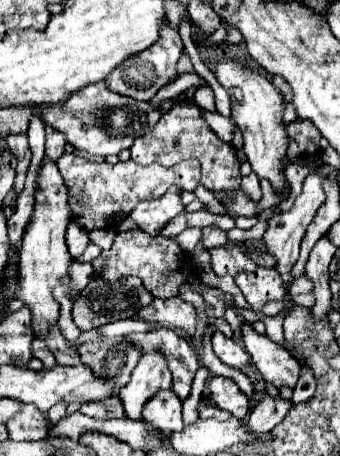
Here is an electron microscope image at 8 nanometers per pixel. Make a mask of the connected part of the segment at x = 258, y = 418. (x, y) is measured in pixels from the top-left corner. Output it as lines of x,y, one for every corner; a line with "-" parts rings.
267,396
253,408
245,422
245,428
257,438
263,438
273,430
273,426
277,426
287,416
289,408
291,408
289,400
283,400
281,396
279,398

